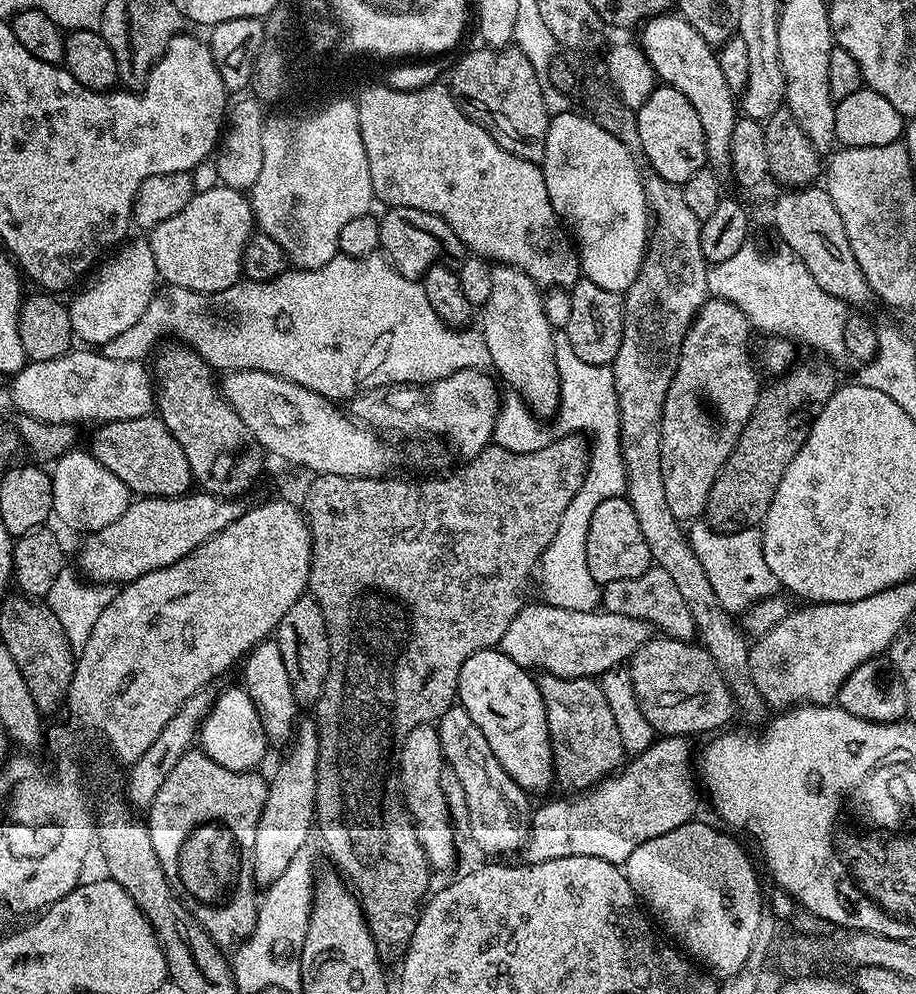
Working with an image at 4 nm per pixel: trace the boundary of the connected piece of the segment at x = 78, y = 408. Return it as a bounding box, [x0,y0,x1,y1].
[8,350,154,424]

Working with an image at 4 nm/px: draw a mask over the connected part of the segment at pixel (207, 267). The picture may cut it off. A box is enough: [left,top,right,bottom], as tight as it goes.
[151,187,254,294]

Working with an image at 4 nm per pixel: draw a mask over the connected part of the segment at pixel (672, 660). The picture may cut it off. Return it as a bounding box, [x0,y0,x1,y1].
[626,635,734,738]

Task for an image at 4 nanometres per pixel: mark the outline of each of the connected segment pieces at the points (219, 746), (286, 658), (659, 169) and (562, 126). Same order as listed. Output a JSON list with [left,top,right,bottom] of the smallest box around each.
[[198,686,270,772],[274,594,330,705],[635,83,708,185],[542,110,650,294]]

